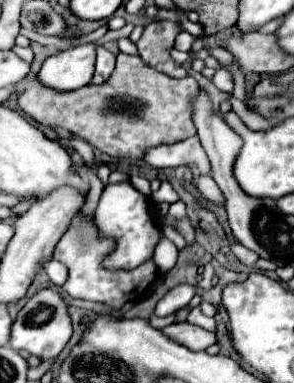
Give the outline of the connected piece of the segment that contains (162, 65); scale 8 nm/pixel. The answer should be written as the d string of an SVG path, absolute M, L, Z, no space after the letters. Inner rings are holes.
M155 20L145 26L143 36L137 42L139 56L143 58L143 62L171 78L183 78L187 74L187 70L175 64L167 52L173 46L175 34L179 34L179 28L181 24L173 24L167 20Z

